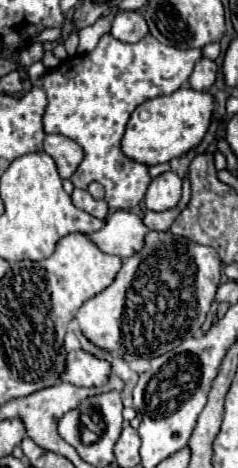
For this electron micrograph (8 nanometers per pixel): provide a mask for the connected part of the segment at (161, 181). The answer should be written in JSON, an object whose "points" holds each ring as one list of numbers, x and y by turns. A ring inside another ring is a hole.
{"points":[[166,171,152,179,144,201,150,211,166,211,178,205,180,193,182,193,182,179,176,173]]}

